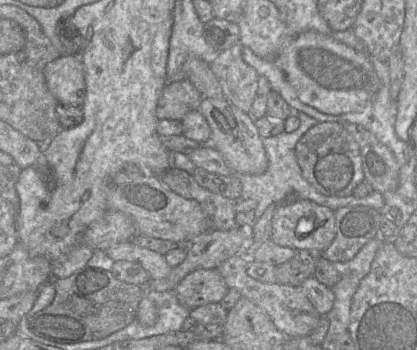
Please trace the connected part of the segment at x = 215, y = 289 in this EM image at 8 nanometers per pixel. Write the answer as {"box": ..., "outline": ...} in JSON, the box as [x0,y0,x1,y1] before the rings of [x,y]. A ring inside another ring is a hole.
{"box":[174,269,228,310],"outline":[[[198,269],[176,286],[174,292],[179,303],[189,310],[209,304],[220,303],[228,287],[217,269]]]}

